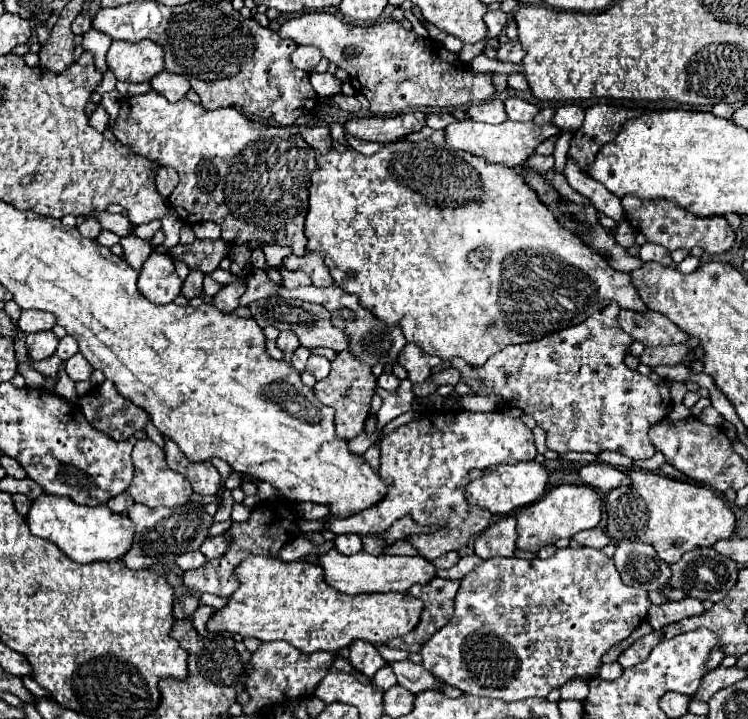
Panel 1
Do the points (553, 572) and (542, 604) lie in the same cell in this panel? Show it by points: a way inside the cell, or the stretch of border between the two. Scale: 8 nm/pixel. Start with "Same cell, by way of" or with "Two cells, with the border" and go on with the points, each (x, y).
Same cell, by way of (557, 590)

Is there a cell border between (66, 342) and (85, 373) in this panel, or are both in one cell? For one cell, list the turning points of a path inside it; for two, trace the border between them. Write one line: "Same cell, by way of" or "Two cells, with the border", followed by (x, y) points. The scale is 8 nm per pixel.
Two cells, with the border (63, 363), (67, 361), (67, 359), (70, 359), (71, 357), (73, 357), (73, 355), (76, 355), (79, 352)

